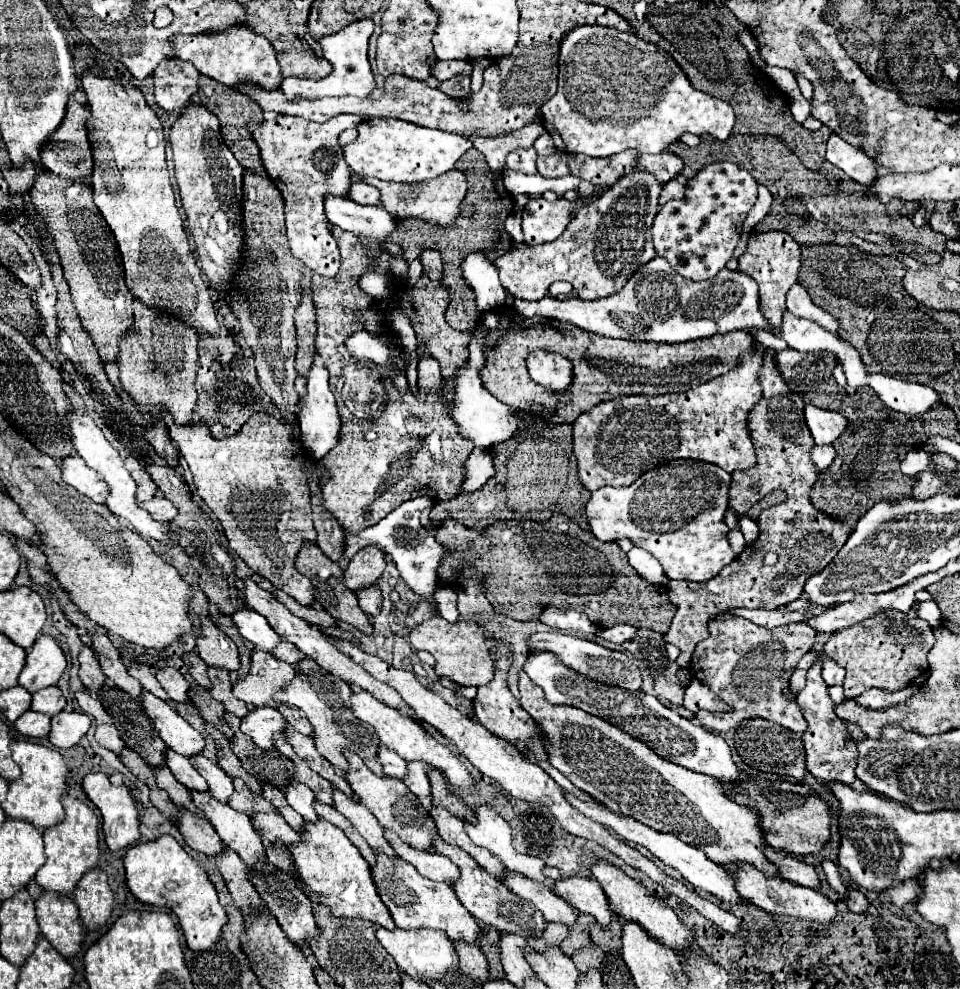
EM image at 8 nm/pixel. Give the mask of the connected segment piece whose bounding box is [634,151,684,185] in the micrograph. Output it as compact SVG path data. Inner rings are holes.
M658 153L658 155L638 155L638 161L634 165L634 171L646 171L660 181L660 185L666 185L670 179L678 177L684 163L680 157L674 157L672 153Z

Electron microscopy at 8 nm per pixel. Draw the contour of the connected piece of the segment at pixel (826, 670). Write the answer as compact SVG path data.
M824 655L822 657L822 679L826 681L826 685L842 685L844 683L844 667Z

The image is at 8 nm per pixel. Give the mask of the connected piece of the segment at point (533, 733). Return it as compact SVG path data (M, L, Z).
M496 639L488 641L488 647L492 649L492 655L496 657L496 673L494 673L494 679L488 683L488 685L482 685L478 687L478 695L474 699L474 713L476 713L476 719L488 729L492 731L494 735L502 737L504 741L510 741L512 745L518 745L518 749L526 747L526 741L530 737L538 737L542 743L542 735L540 735L540 729L536 729L536 723L532 721L532 717L520 707L520 703L514 699L514 695L510 693L508 685L506 685L506 673L508 673L508 667L510 667L510 651L506 649L506 645L498 643Z

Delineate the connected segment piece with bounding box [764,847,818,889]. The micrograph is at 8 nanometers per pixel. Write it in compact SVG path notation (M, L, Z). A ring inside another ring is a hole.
M772 847L764 849L764 855L766 855L766 859L772 865L776 865L778 875L782 879L792 881L792 883L798 883L802 887L810 887L810 889L816 889L818 887L818 875L816 875L814 867L798 861L796 857L782 857Z

